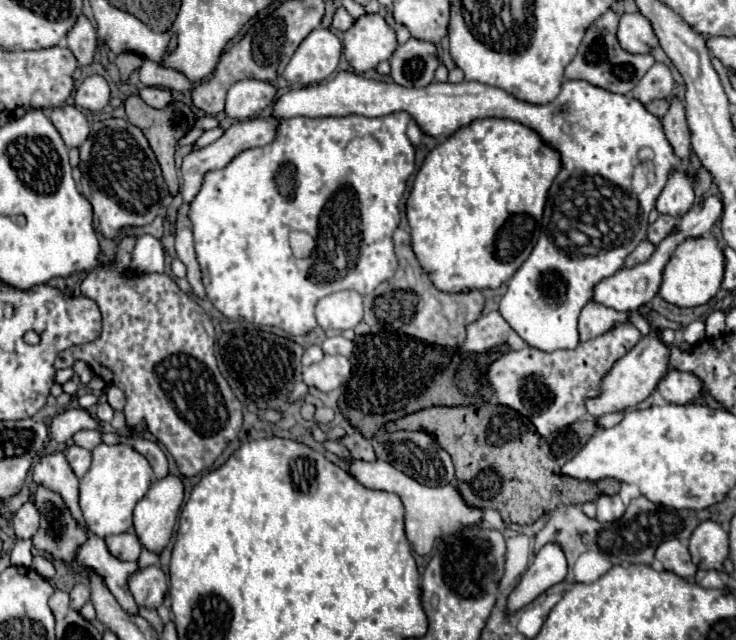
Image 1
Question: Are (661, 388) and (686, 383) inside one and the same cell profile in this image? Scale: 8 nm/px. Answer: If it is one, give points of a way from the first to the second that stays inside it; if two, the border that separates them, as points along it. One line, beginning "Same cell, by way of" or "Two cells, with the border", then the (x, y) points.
Same cell, by way of (673, 396)

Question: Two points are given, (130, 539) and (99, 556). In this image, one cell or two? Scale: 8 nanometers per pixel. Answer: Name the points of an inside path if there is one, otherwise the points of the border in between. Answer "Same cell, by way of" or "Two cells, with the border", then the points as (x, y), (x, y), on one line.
Two cells, with the border (104, 539), (106, 548), (108, 548), (108, 552), (112, 556), (116, 556), (116, 558), (123, 561), (137, 562)

